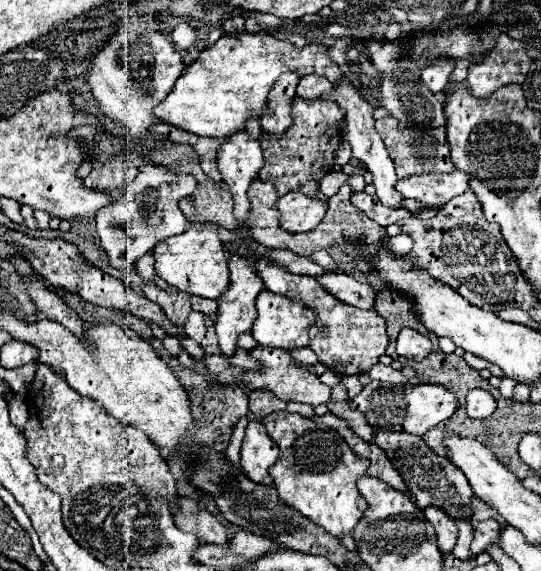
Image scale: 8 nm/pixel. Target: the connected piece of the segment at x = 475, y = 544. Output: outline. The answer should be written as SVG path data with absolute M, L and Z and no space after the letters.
M494 518L474 524L474 538L472 538L472 544L470 544L472 552L480 554L480 552L484 552L484 548L490 542L498 542L498 532L500 532L500 524Z

